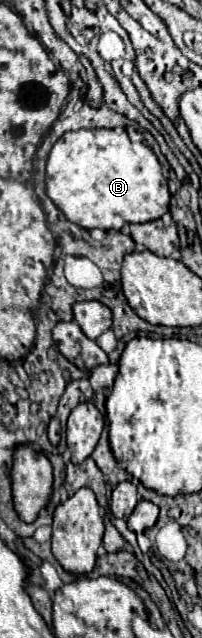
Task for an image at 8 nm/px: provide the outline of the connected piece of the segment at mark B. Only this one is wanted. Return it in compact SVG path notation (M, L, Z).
M126 130L66 132L46 162L46 192L62 214L86 228L120 230L124 224L152 222L168 212L170 190L156 154L144 142L132 142Z

